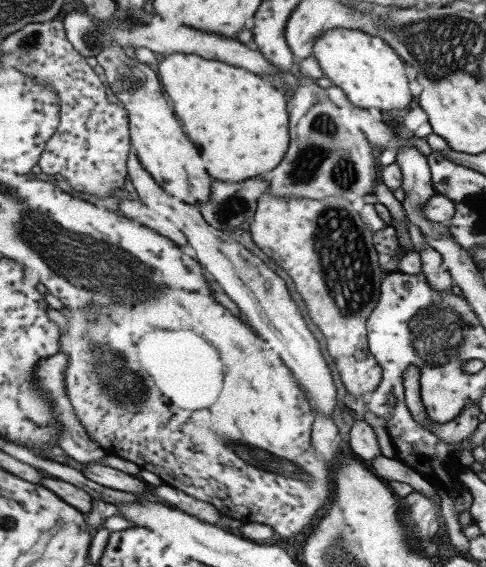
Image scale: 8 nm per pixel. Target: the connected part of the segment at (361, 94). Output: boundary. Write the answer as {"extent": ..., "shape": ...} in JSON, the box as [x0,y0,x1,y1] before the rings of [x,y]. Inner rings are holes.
{"extent":[313,28,416,110],"shape":[[[336,28],[324,32],[313,44],[314,58],[318,61],[324,77],[342,88],[348,100],[360,108],[371,110],[407,110],[416,99],[410,93],[404,60],[376,35],[358,30]]]}

